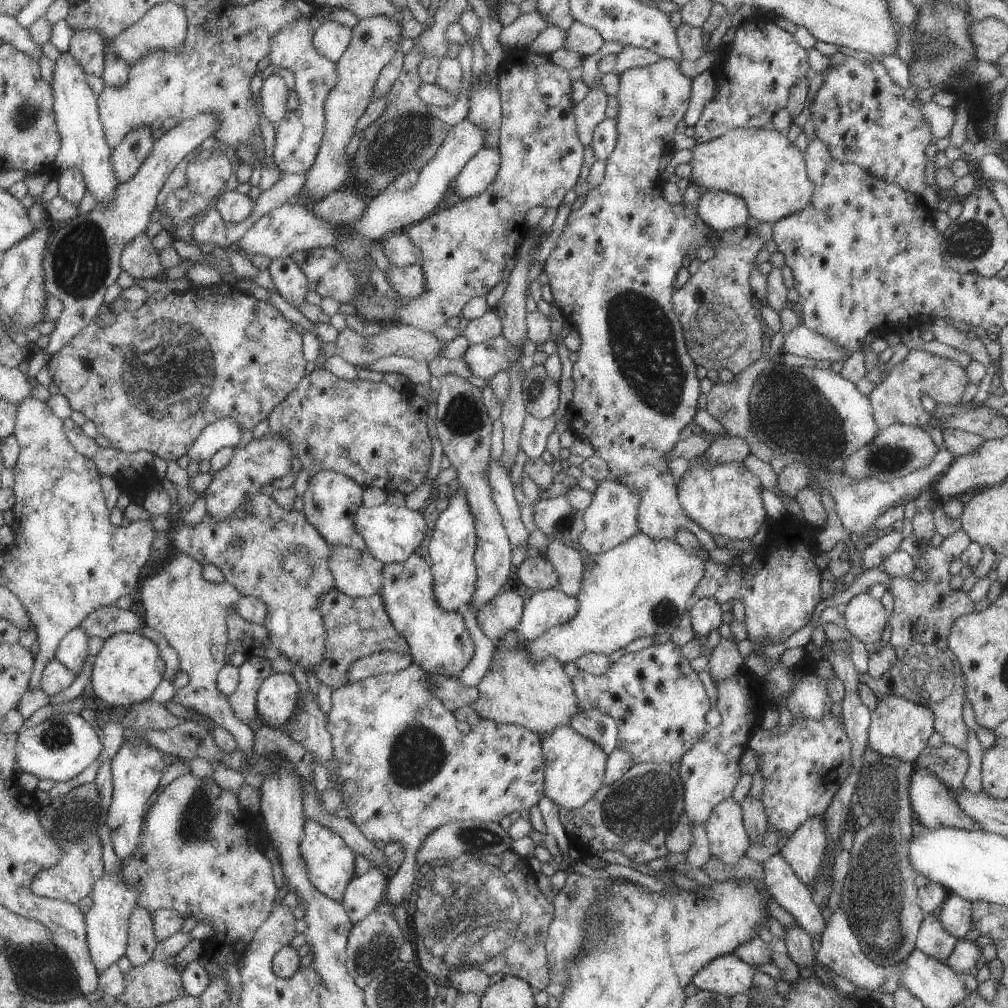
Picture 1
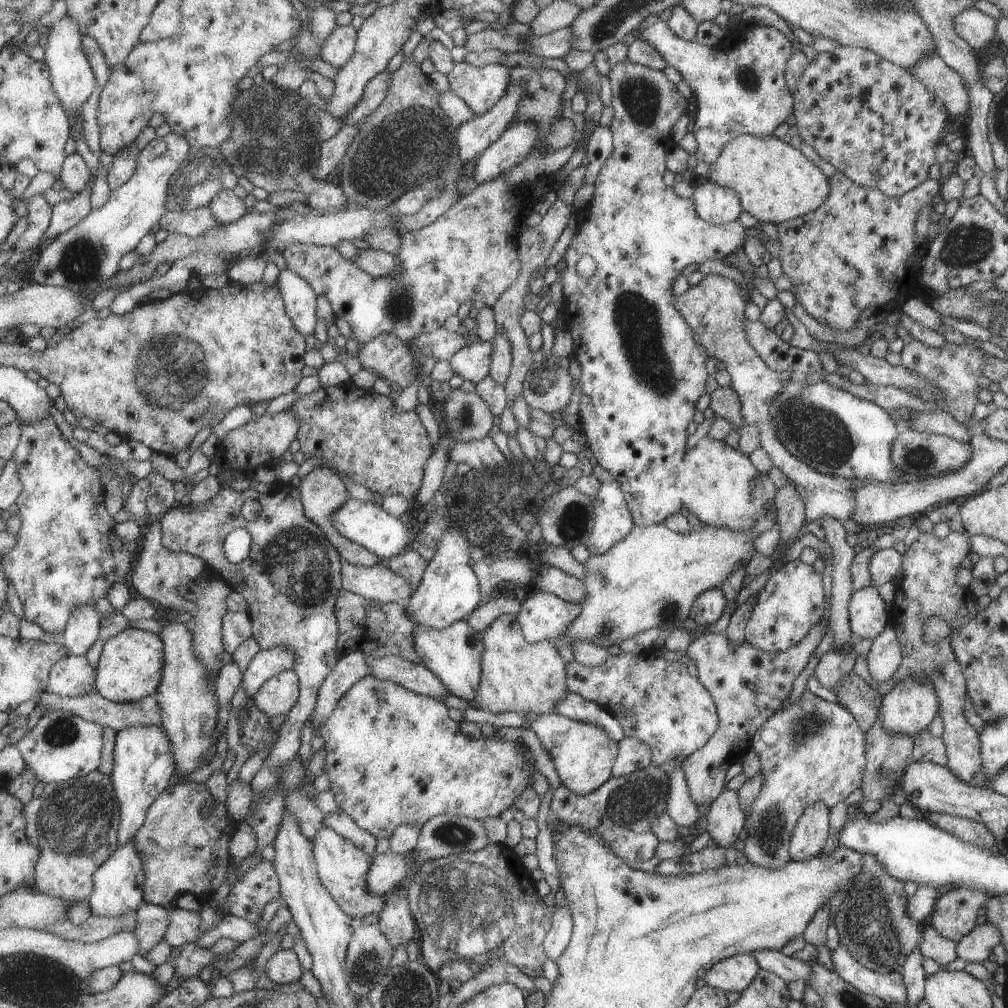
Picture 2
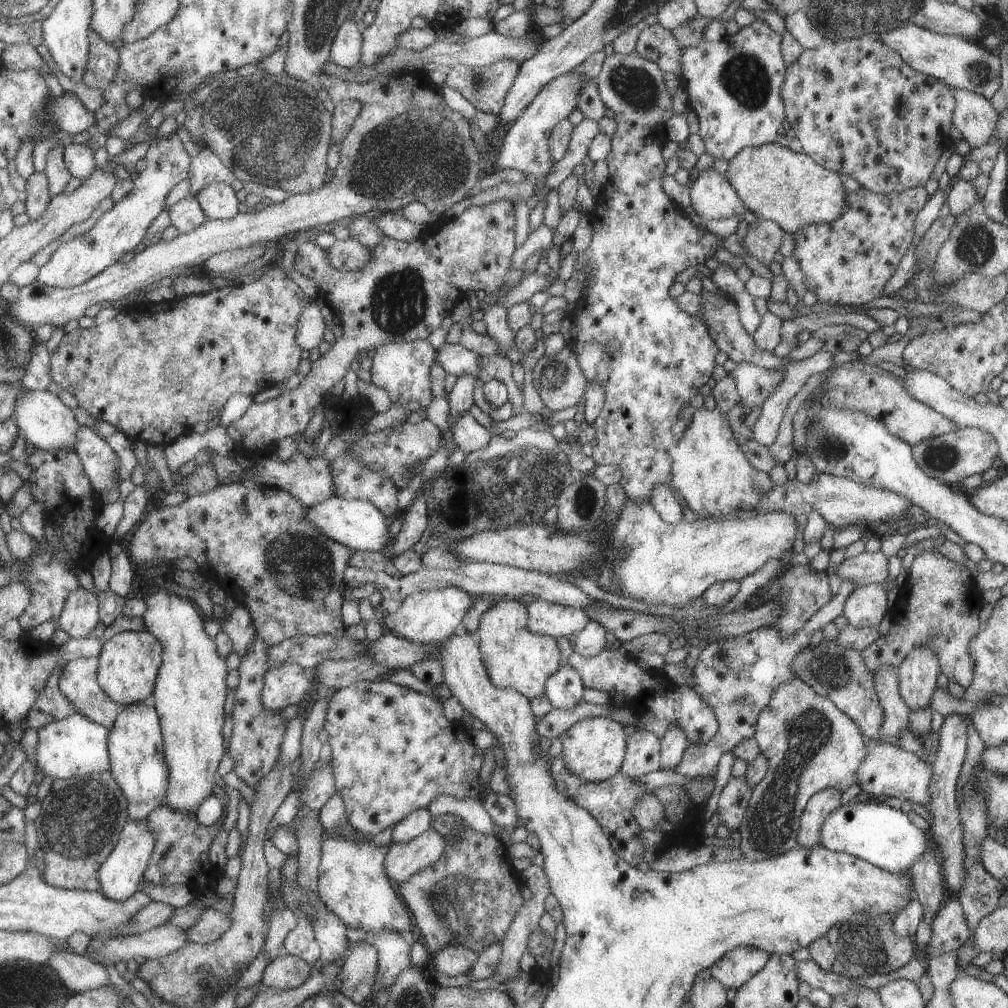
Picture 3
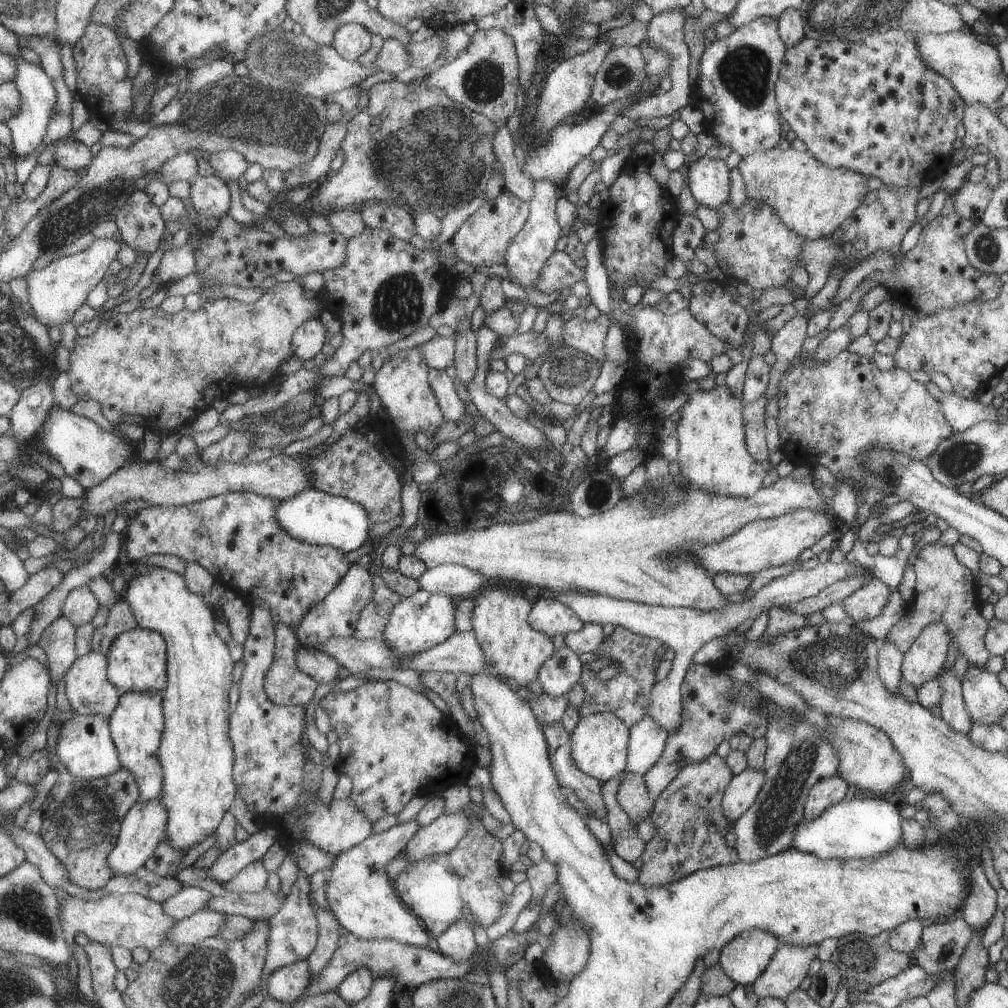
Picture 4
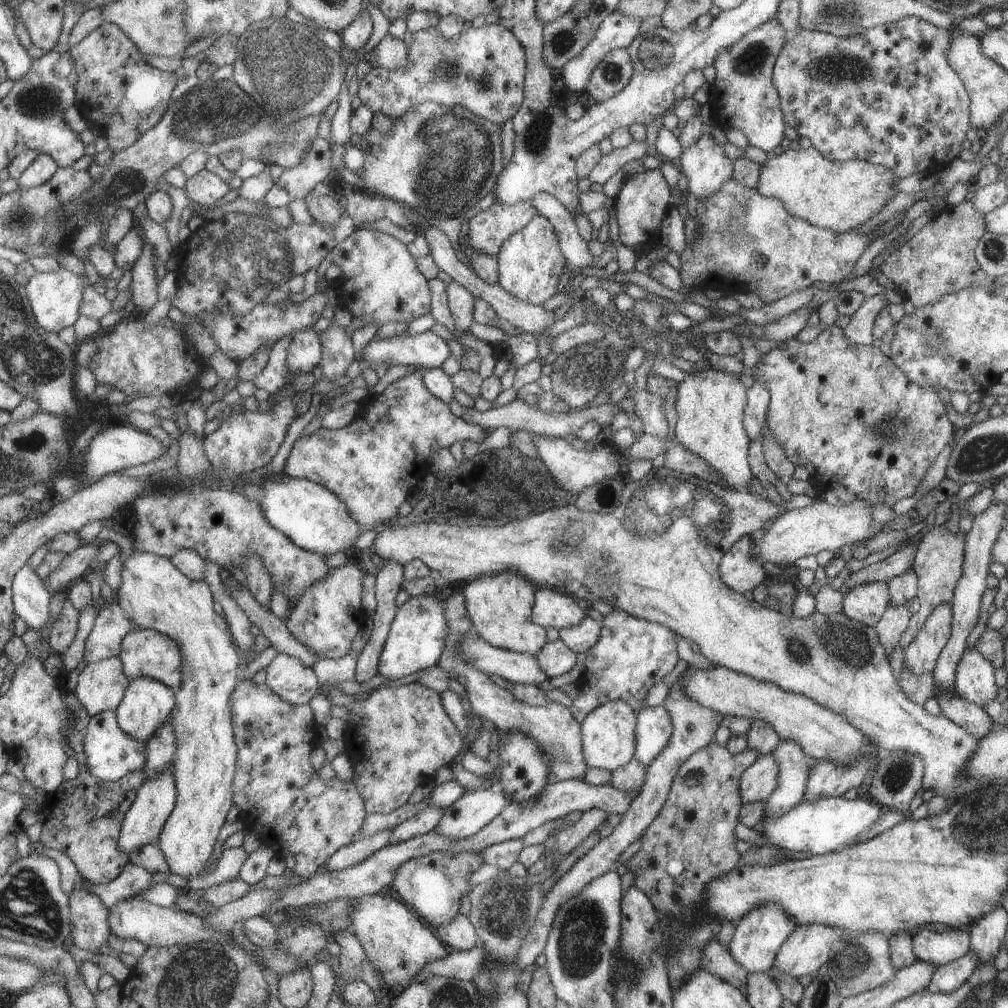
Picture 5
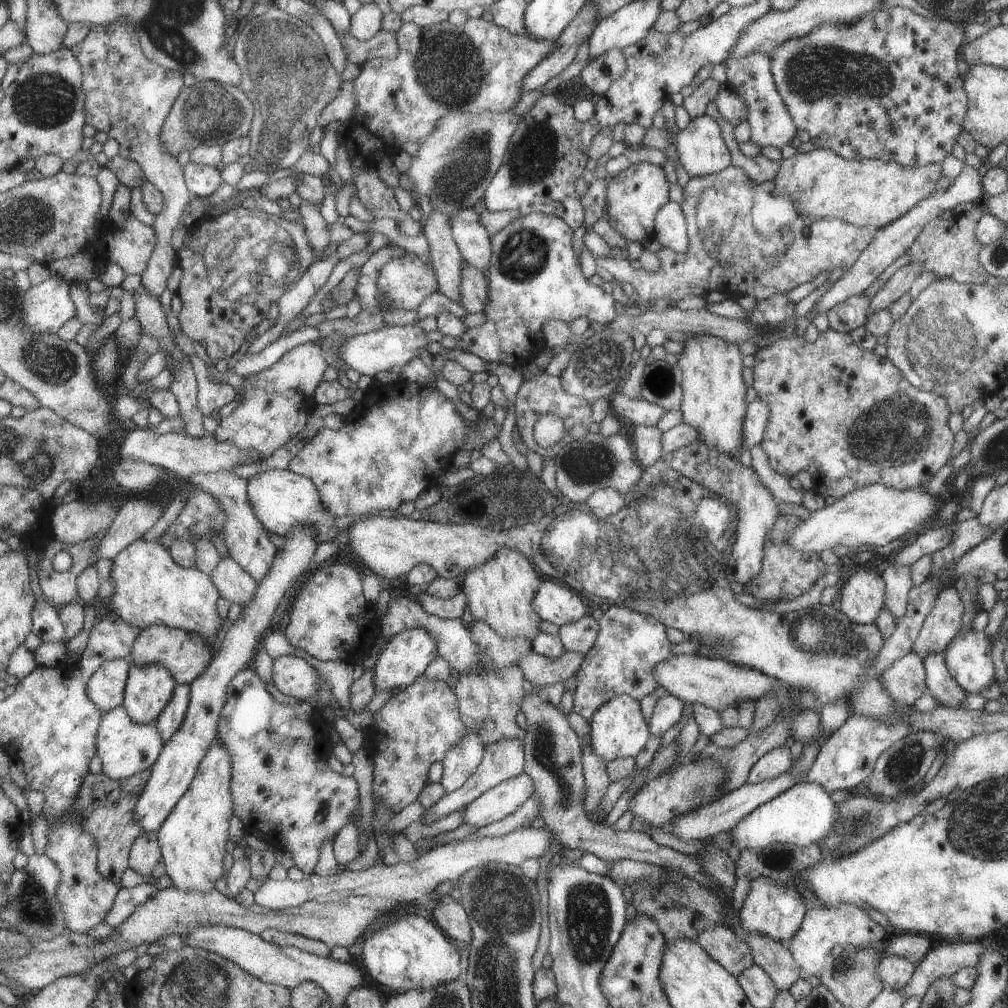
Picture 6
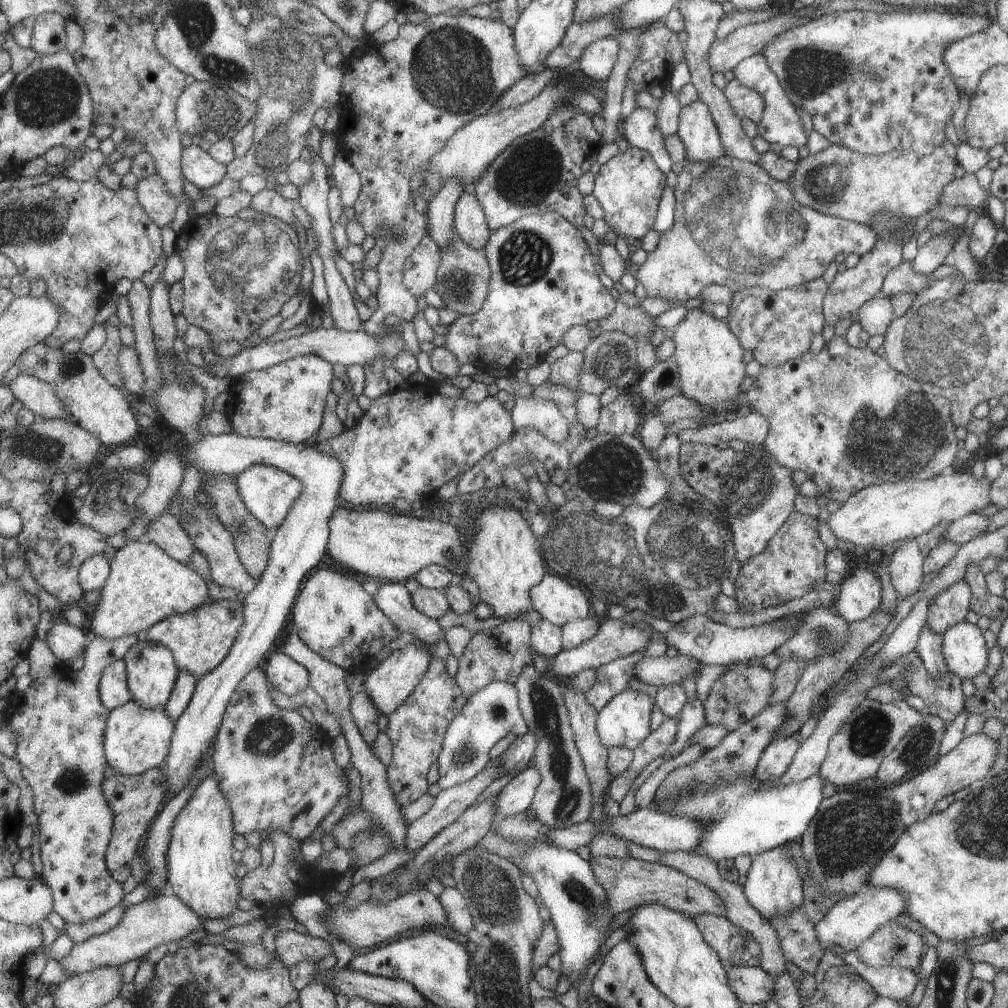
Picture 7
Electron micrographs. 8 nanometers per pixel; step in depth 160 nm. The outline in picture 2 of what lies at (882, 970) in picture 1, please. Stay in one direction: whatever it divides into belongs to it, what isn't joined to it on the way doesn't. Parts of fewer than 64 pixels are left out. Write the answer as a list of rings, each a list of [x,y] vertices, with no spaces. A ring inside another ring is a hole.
[[[838,944],[834,950],[830,959],[835,973],[843,982],[854,986],[859,992],[880,998],[887,1004],[906,1004],[906,988],[897,970],[877,974],[853,960],[843,945]]]

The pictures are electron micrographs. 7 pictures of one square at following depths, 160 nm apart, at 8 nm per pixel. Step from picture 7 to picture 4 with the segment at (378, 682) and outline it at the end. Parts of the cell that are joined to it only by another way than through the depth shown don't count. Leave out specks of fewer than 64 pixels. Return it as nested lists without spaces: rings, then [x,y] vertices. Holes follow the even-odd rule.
[[[420,590],[403,598],[390,609],[381,638],[385,640],[385,644],[389,644],[389,650],[399,656],[423,653],[423,650],[430,650],[431,646],[439,645],[454,633],[456,613],[456,605],[450,595],[429,594],[429,592]]]

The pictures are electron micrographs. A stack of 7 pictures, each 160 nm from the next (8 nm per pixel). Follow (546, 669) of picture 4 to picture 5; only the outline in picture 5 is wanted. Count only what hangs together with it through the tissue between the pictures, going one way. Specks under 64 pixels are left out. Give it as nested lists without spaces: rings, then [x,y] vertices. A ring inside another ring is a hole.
[[[561,639],[547,641],[534,657],[537,659],[539,668],[550,680],[553,677],[565,674],[575,664],[575,653],[571,652]]]

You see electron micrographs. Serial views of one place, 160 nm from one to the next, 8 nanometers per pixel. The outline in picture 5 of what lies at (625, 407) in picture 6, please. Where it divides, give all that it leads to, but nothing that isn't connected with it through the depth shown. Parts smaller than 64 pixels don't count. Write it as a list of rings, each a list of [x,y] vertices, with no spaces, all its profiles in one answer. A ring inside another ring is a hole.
[[[516,398],[501,407],[488,409],[484,412],[477,411],[474,407],[466,408],[460,417],[465,422],[477,424],[477,426],[481,426],[483,429],[487,427],[505,427],[510,431],[527,430],[527,432],[531,432],[533,435],[568,438],[571,434],[570,432],[579,430],[586,422],[595,421],[601,426],[610,424],[611,419],[614,418],[618,411],[618,407],[620,408],[619,402],[617,404],[605,402],[604,404],[595,406],[589,406],[587,404],[580,409],[573,409],[565,414],[547,414],[541,409],[529,406],[522,400]]]

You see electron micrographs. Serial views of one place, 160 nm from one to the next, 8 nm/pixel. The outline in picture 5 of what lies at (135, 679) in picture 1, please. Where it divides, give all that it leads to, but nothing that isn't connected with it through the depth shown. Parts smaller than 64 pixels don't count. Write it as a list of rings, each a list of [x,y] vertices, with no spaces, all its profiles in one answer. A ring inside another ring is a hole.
[[[135,628],[124,638],[120,657],[130,680],[151,677],[178,690],[182,684],[182,652],[174,638],[155,629]]]

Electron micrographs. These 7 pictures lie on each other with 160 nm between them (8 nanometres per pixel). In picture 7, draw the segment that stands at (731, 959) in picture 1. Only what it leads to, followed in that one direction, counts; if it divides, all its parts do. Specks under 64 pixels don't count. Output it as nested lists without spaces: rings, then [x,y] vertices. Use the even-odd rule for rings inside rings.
[[[779,845],[752,857],[746,880],[742,887],[747,902],[764,918],[781,917],[793,913],[805,901],[803,878],[798,875],[792,854],[785,845]]]

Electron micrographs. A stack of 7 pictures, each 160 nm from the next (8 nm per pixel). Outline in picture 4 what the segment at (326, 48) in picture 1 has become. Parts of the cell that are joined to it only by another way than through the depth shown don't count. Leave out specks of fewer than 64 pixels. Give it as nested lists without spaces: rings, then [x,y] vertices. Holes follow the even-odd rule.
[[[358,23],[339,26],[332,39],[332,48],[345,61],[356,61],[370,45],[370,33]]]

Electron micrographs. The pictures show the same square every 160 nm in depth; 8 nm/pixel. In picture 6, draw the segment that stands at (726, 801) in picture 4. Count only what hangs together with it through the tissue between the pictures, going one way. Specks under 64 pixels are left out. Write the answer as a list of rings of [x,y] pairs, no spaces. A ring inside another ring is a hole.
[[[789,743],[780,747],[768,750],[749,772],[746,778],[747,783],[755,784],[764,780],[786,773],[786,770],[792,765],[791,755],[789,755]]]

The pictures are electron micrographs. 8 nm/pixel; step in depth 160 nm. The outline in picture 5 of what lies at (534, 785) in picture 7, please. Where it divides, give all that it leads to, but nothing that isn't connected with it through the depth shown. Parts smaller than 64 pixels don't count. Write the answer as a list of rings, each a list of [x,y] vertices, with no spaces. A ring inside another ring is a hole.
[[[499,786],[467,791],[445,809],[433,831],[452,839],[467,838],[491,822],[509,803],[510,798]]]

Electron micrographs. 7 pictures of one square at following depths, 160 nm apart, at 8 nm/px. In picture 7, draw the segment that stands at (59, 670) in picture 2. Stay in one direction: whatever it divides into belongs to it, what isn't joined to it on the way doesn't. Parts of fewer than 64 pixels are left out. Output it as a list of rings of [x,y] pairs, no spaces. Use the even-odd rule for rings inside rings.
[[[124,658],[116,660],[105,669],[100,682],[100,695],[109,710],[133,700],[128,683],[128,666]]]

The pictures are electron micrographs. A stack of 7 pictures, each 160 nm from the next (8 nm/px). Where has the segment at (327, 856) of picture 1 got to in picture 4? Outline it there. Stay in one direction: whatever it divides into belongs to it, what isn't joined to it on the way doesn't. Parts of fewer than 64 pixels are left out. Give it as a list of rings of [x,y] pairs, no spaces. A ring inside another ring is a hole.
[[[415,820],[395,824],[387,831],[365,838],[359,845],[334,856],[328,869],[325,884],[325,900],[342,930],[351,939],[376,940],[387,939],[403,942],[409,946],[425,947],[429,942],[425,930],[421,930],[417,918],[395,898],[395,892],[385,876],[383,866],[390,865],[398,857],[403,846],[407,845],[420,828]]]

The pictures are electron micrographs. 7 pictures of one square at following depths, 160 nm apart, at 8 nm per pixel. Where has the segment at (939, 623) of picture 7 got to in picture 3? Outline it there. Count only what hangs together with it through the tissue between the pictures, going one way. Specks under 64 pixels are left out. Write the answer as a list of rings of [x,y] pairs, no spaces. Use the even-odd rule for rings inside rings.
[[[919,645],[897,666],[898,691],[910,710],[928,707],[940,672],[937,657],[927,645]]]

